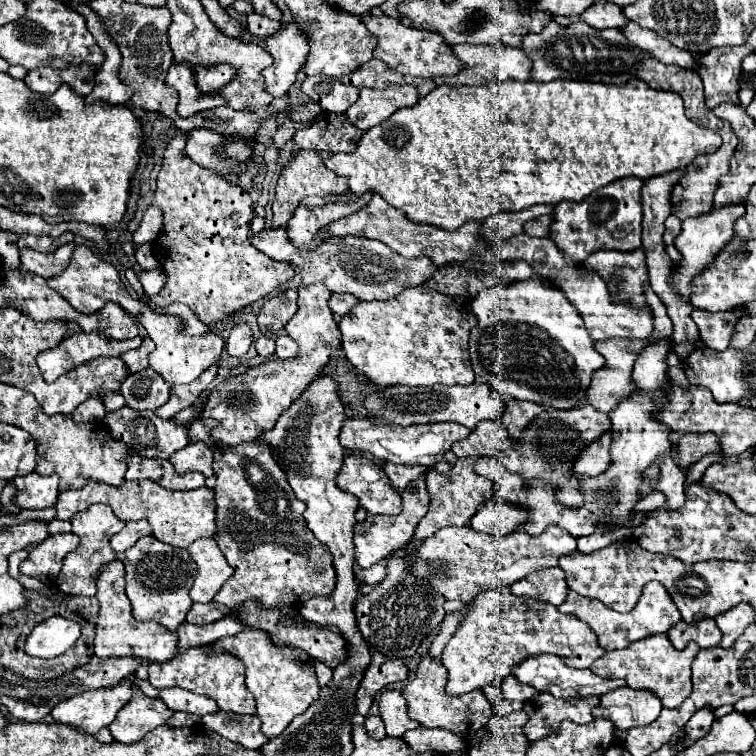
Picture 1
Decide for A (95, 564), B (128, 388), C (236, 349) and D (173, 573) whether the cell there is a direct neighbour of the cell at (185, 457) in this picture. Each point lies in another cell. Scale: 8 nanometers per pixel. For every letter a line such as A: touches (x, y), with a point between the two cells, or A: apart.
A: apart
B: apart
C: apart
D: apart

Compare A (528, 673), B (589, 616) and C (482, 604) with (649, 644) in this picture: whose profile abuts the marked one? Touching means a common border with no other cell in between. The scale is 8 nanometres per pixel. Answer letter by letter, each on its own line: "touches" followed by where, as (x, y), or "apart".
A: touches (605, 677)
B: touches (635, 641)
C: touches (596, 659)

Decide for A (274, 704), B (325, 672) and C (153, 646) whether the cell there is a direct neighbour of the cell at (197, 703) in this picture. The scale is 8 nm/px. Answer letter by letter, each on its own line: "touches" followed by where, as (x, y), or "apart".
A: apart
B: apart
C: apart

